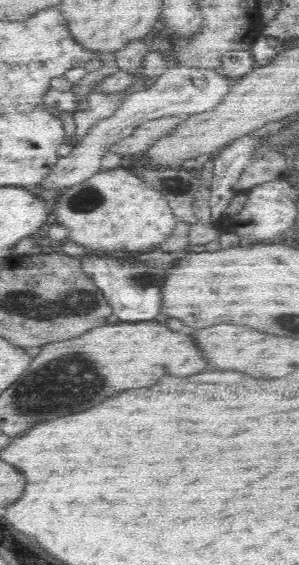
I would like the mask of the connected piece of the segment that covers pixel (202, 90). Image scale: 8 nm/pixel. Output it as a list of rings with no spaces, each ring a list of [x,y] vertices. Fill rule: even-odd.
[[[175,64],[170,67],[161,77],[155,78],[155,83],[146,90],[138,90],[129,94],[120,104],[120,108],[114,112],[111,118],[96,122],[90,128],[86,136],[74,148],[64,151],[59,160],[52,165],[50,172],[43,178],[38,187],[44,190],[66,190],[88,180],[104,167],[100,166],[107,153],[110,153],[110,146],[118,144],[122,138],[132,136],[132,132],[148,122],[158,120],[165,116],[185,116],[194,113],[204,112],[214,108],[227,94],[235,79],[224,77],[214,68],[201,69],[190,65]]]

